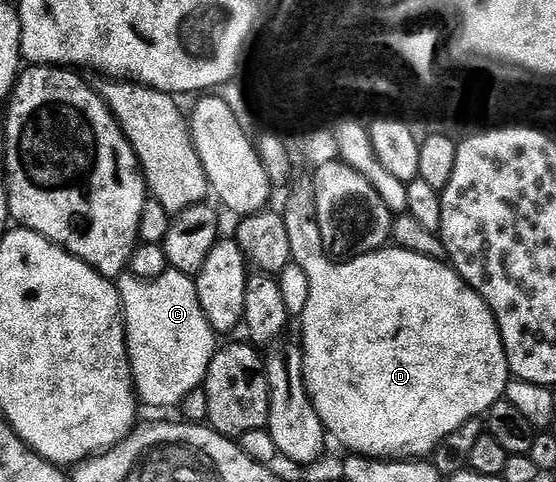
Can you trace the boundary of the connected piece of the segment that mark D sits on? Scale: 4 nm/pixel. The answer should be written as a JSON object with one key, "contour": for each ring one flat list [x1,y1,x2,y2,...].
{"contour":[[295,175,289,185,289,192,290,197,286,200,286,208,283,207,281,213,284,218,284,227,288,229,288,243,292,245,290,258,293,264,300,266,300,270,304,270,304,274,308,274,308,306,304,306,304,314,300,318,302,369,310,401,323,428,333,439,335,436,344,447,350,448,346,450,359,456,379,460,429,457,435,446,444,438,448,438,448,434,452,434,452,430,458,430,464,422,469,420,485,417,488,406,492,406,492,402,501,400,506,395,506,385,510,383,512,377,502,335,492,310,486,305,484,298,476,294,476,290,466,285,465,280,449,263,424,258,424,254,412,254,403,248,383,246,377,252,366,252,362,256,332,258,330,253,324,250,324,242,320,238,313,179,309,175]]}

